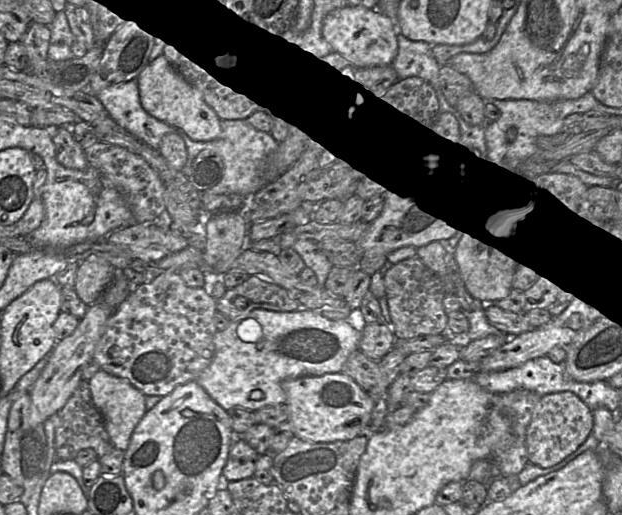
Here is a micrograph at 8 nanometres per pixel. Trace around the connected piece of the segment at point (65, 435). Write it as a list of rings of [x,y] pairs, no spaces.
[[[81,380],[77,389],[59,412],[55,433],[55,453],[58,460],[74,460],[79,451],[93,449],[98,459],[110,453],[114,446],[105,428],[102,414],[92,399],[89,381]]]

